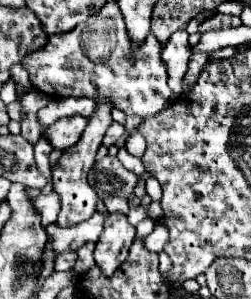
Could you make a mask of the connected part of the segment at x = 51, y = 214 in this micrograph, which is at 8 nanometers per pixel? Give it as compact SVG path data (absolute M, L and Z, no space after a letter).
M44 192L34 198L34 204L38 204L38 212L42 212L42 226L46 228L48 224L54 224L60 212L60 196L52 192Z

